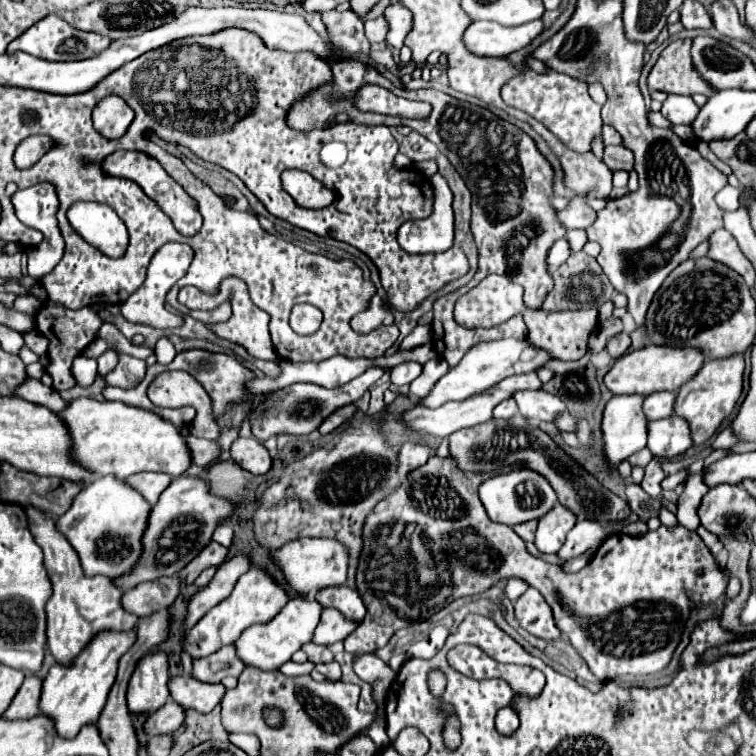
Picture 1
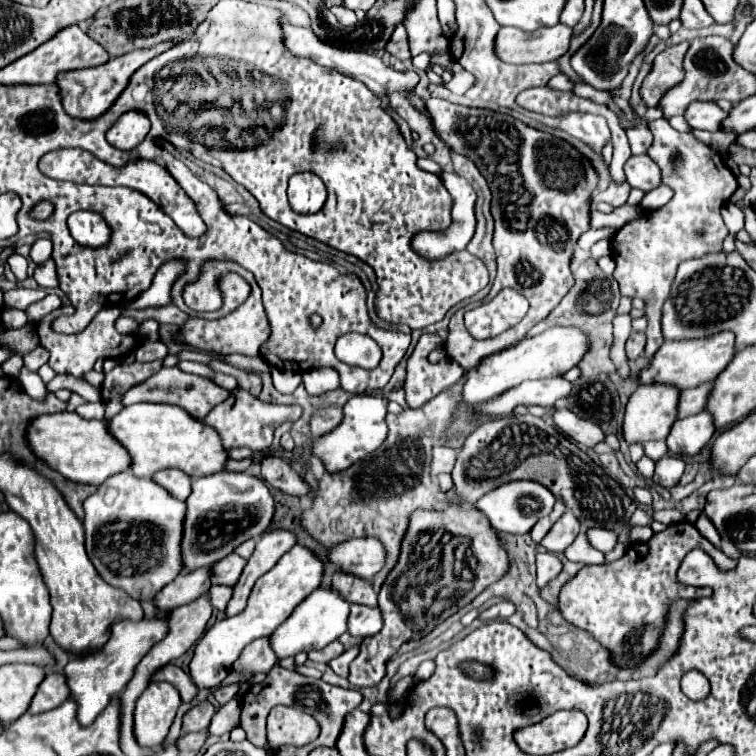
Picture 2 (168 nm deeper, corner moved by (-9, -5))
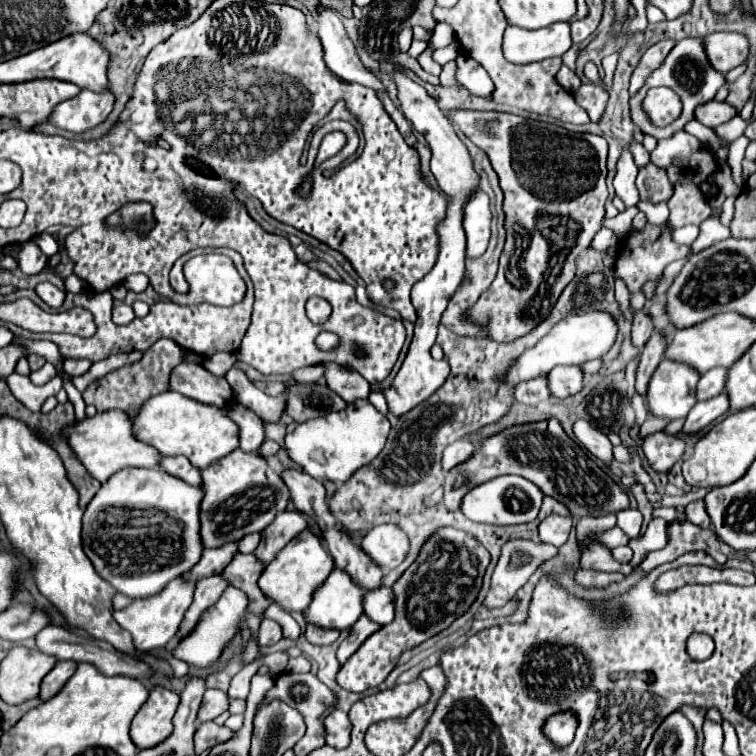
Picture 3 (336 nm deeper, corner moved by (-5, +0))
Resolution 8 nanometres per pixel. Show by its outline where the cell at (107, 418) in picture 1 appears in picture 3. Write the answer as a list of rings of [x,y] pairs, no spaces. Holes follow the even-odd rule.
[[[175,391],[149,399],[149,403],[145,403],[133,419],[133,425],[133,433],[143,443],[151,443],[163,455],[185,455],[201,469],[207,469],[211,463],[223,459],[239,447],[239,427],[233,419],[229,419],[225,409],[193,401]]]

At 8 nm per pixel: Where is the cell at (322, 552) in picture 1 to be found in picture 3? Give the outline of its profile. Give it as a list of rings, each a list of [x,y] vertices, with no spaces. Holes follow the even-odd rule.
[[[387,523],[373,527],[363,537],[361,547],[365,547],[365,553],[371,555],[379,567],[391,571],[405,561],[409,553],[409,537],[401,527]]]

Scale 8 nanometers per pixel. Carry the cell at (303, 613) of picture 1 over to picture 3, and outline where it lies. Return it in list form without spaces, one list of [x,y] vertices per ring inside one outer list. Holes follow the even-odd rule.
[[[333,569],[325,581],[325,587],[317,591],[313,603],[303,613],[307,623],[345,629],[363,615],[363,597],[365,589],[353,583],[347,571]]]

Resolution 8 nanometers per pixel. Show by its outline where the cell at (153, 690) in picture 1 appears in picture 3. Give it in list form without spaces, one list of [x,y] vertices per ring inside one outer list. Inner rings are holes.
[[[153,687],[147,703],[137,711],[131,721],[129,737],[137,749],[149,749],[163,743],[173,733],[173,715],[177,711],[179,697],[163,687]]]

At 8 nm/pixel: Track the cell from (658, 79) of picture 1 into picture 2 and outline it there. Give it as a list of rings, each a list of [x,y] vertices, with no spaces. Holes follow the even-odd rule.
[[[681,42],[677,46],[663,50],[661,54],[657,54],[657,58],[653,62],[653,70],[643,80],[643,86],[641,86],[641,98],[645,100],[645,104],[649,108],[657,106],[661,102],[661,98],[665,96],[665,92],[683,80],[683,76],[685,76],[683,58],[685,58],[687,50],[689,50],[689,42]]]

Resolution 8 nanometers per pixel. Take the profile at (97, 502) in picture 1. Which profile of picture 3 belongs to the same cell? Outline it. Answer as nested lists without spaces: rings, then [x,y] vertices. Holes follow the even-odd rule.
[[[161,469],[117,471],[85,509],[83,551],[95,571],[119,593],[131,599],[155,595],[169,579],[189,571],[201,557],[201,497],[201,487],[193,487]]]

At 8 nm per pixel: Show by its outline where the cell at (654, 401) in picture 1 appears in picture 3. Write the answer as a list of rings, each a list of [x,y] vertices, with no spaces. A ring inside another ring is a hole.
[[[717,367],[717,369],[711,369],[711,371],[703,373],[701,383],[697,387],[697,399],[707,401],[707,399],[723,393],[725,381],[727,381],[727,369],[725,367]]]

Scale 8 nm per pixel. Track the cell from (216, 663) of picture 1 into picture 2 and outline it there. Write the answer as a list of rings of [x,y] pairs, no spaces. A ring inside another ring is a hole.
[[[257,638],[241,652],[241,656],[233,662],[231,670],[253,676],[259,672],[267,674],[269,668],[273,668],[275,664],[277,664],[277,658],[273,656],[273,650],[269,648],[269,638]]]

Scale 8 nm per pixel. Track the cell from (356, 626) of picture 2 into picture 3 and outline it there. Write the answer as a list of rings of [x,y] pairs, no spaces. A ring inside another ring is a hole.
[[[377,587],[365,595],[365,615],[369,619],[387,625],[395,619],[395,593],[391,587]]]

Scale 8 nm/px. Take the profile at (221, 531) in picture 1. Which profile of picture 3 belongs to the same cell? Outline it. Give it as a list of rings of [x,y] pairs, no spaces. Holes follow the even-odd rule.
[[[245,535],[245,539],[239,541],[239,551],[241,553],[253,553],[261,541],[261,535]]]

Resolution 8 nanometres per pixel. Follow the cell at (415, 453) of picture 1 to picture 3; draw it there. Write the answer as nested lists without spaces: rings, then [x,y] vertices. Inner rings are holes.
[[[459,439],[451,443],[443,453],[443,471],[451,471],[451,467],[457,467],[459,463],[465,463],[475,453],[475,445],[471,441]]]

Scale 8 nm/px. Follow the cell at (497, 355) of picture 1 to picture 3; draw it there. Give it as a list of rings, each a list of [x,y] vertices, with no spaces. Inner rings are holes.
[[[587,311],[579,315],[569,315],[561,319],[535,347],[527,349],[519,361],[509,369],[507,381],[517,385],[519,381],[527,381],[549,373],[557,365],[583,365],[591,359],[599,359],[607,355],[617,339],[617,319],[609,311]]]

